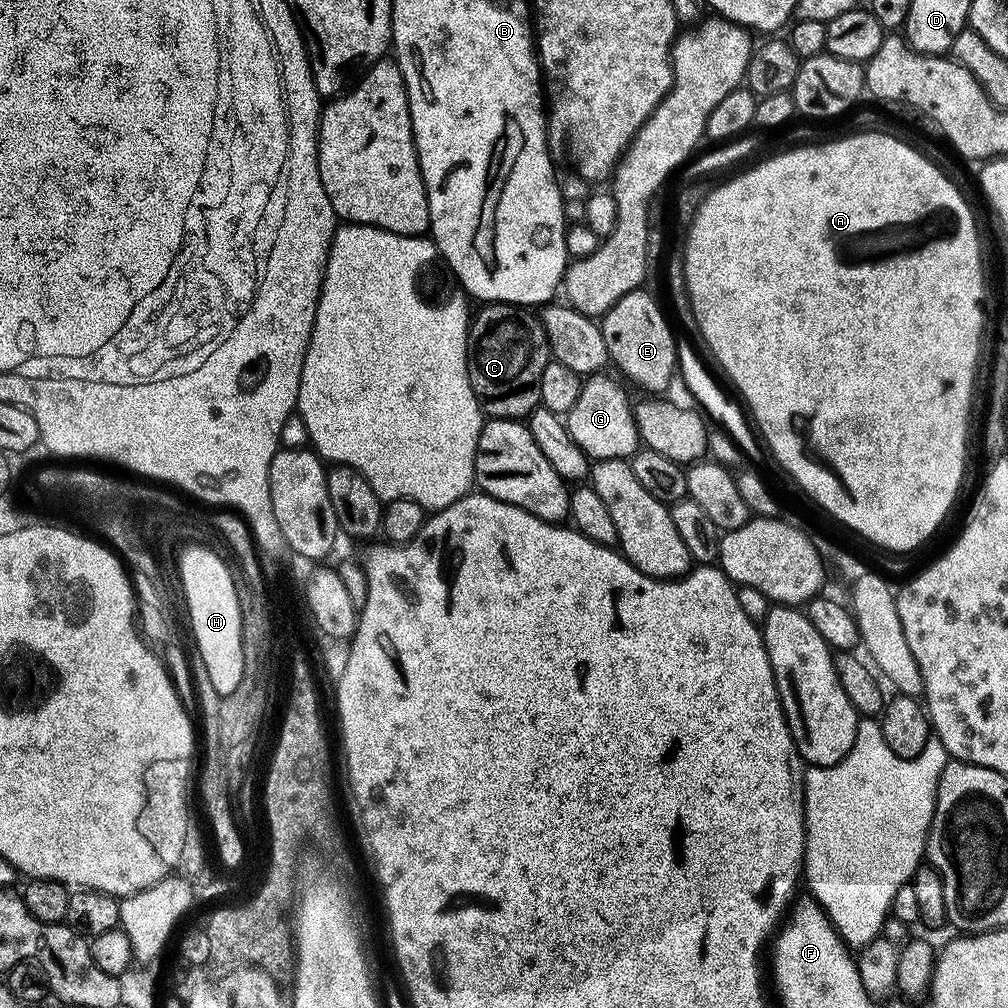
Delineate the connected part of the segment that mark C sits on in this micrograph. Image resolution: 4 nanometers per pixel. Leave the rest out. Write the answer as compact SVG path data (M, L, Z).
M489 304L481 309L477 316L475 313L470 324L470 332L474 339L471 341L468 354L468 377L474 386L474 394L478 398L485 417L493 420L527 421L529 419L527 416L534 415L536 408L541 407L542 374L546 366L553 363L552 347L544 329L544 321L529 309L515 304Z

